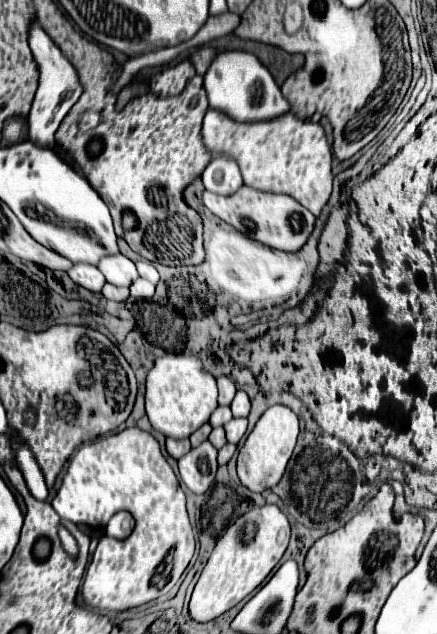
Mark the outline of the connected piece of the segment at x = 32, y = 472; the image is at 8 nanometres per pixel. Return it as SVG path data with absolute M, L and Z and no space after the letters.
M28 449L28 461L18 461L18 467L20 467L20 471L22 471L22 475L24 475L26 483L28 483L30 493L36 499L44 501L48 497L48 487L44 483L44 475L42 475L38 463L34 461L34 455L30 455L30 449Z

